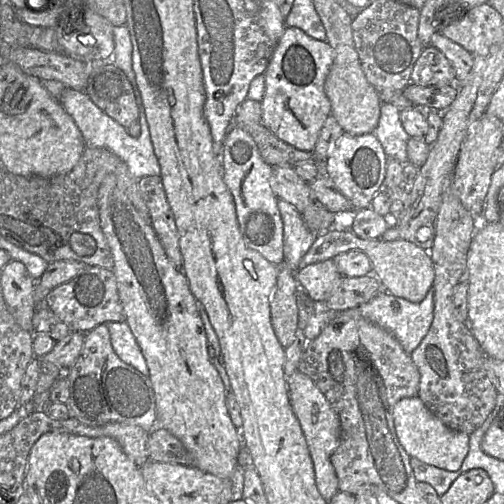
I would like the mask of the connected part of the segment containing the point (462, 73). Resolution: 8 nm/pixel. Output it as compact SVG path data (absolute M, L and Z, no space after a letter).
M441 31L432 35L430 45L438 48L451 62L456 76L456 84L465 82L472 70L474 55L443 35Z

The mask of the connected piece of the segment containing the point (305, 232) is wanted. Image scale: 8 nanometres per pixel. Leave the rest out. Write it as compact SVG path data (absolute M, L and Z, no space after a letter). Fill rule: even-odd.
M278 199L278 208L283 221L284 230L284 262L295 273L299 263L312 247L317 235L305 224L301 213L289 202Z

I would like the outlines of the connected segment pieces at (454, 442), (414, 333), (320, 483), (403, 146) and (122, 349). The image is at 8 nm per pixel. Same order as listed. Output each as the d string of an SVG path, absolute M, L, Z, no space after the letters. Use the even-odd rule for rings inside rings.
M419 396L398 401L393 409L393 420L397 438L411 458L450 472L461 468L469 451L469 435L445 426L429 411Z
M431 288L420 303L412 303L406 299L394 297L382 290L371 301L357 307L357 309L362 318L392 333L404 351L411 355L431 327L434 316L434 290Z
M296 371L288 379L288 394L310 452L316 487L321 497L329 502L339 491L338 478L331 457L340 441L340 420L315 383L302 372Z
M382 103L379 122L374 133L382 145L388 160L394 159L406 164L408 163L407 141L410 136L401 123L400 112L401 110L395 105L391 103Z
M125 321L105 324L110 333L112 348L119 359L144 376L149 376L146 360L128 324Z

